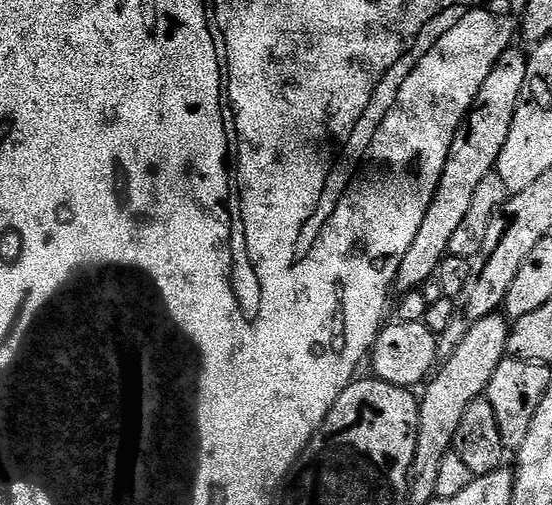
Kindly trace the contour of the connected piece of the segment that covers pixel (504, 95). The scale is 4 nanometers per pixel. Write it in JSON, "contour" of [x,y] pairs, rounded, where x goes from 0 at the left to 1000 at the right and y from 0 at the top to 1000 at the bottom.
{"contour":[[[926,89],[908,107],[904,121],[897,121],[897,137],[882,145],[882,160],[875,160],[853,216],[839,232],[824,263],[824,279],[817,279],[810,327],[803,327],[803,350],[795,350],[788,390],[781,398],[781,408],[774,412],[774,430],[766,430],[766,446],[759,446],[759,463],[754,465],[752,477],[745,477],[745,493],[737,493],[737,501],[725,511],[723,541],[717,543],[714,560],[721,578],[732,580],[764,570],[770,564],[766,560],[775,552],[779,558],[790,547],[792,531],[813,505],[817,469],[832,455],[832,444],[848,420],[853,396],[861,390],[861,372],[868,368],[868,358],[875,358],[875,350],[882,350],[882,343],[897,337],[904,303],[911,303],[911,287],[918,287],[918,263],[926,263],[926,240],[933,240],[937,202],[944,196],[944,178],[955,160],[957,127],[953,103],[944,103],[937,89]]]}

